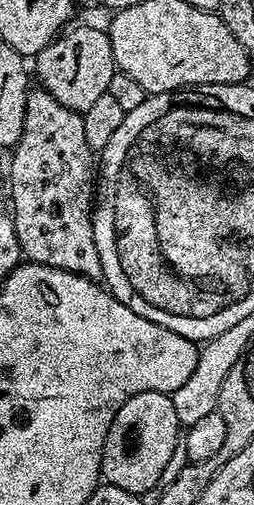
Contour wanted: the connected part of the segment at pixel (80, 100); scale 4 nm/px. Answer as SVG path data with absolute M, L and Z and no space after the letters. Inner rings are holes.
M91 25L68 28L33 58L33 73L39 76L38 84L53 95L57 103L78 113L84 113L100 95L107 93L109 79L113 79L116 72L111 40L102 28L94 29Z

